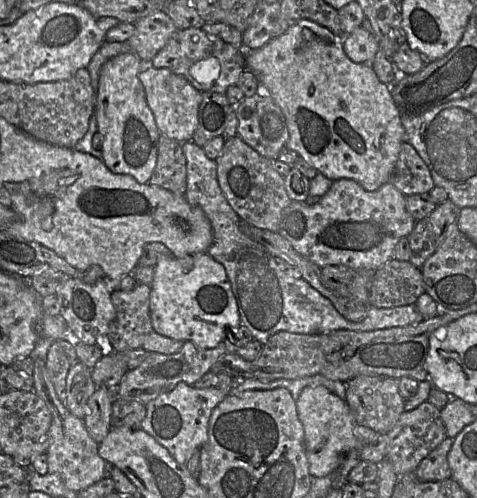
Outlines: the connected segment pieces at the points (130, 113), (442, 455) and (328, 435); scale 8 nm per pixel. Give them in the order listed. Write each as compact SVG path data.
M122 53L109 59L101 68L96 92L95 115L102 135L102 161L114 174L132 176L138 183L148 183L157 161L161 136L139 79L140 59L135 53Z
M447 437L421 461L416 470L416 476L420 482L435 482L451 478L448 454L452 442L453 439Z
M322 385L305 387L296 400L296 407L304 428L309 473L315 478L325 477L343 463L353 448L358 448L358 437L354 434L354 414L345 400Z

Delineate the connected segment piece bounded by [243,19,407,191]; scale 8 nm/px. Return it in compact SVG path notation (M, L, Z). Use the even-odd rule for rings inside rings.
M302 19L290 26L281 36L273 38L259 49L243 51L247 69L251 70L258 78L263 93L268 94L281 108L288 126L289 139L286 147L296 151L309 165L328 179L353 179L367 191L375 191L388 183L396 167L401 145L406 140L406 130L401 122L401 112L397 108L391 88L381 82L369 63L356 63L345 53L342 36L335 35L328 28L309 19Z

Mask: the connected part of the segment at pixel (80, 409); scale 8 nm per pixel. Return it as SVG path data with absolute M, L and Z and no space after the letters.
M78 361L69 369L67 375L65 406L71 414L83 420L87 414L89 398L95 390L91 369Z

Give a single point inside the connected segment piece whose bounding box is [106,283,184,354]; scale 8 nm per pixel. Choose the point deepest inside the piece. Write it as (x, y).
(131, 329)

